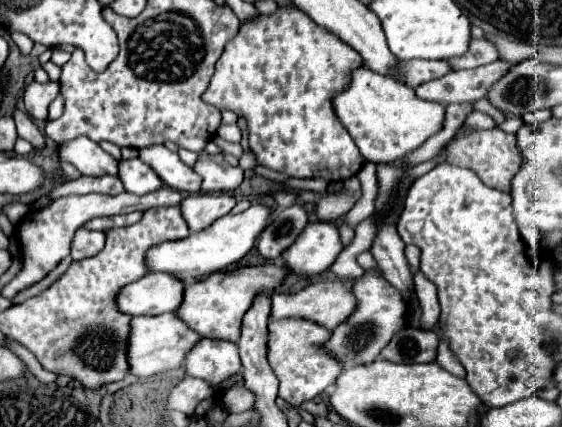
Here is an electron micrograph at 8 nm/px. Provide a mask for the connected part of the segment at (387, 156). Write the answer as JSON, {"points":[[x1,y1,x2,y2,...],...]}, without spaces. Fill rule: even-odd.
{"points":[[358,68,344,94,334,98,334,110,348,128,352,140,368,162,394,162,408,152,420,148,430,136,442,130,446,106,438,102,418,100,414,90,394,78]]}

